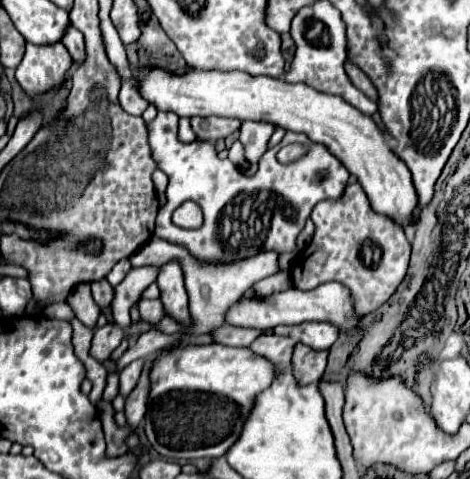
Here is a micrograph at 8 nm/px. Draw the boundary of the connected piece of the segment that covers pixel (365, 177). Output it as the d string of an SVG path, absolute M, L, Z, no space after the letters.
M139 66L133 70L133 78L141 98L163 112L175 112L187 118L229 116L237 120L259 120L307 134L311 142L325 144L349 172L359 178L377 214L385 214L401 228L415 222L419 196L407 164L393 152L389 138L377 128L371 116L361 114L345 100L317 92L305 84L287 84L269 76L249 76L239 70L189 70L185 74L173 74L157 66Z

